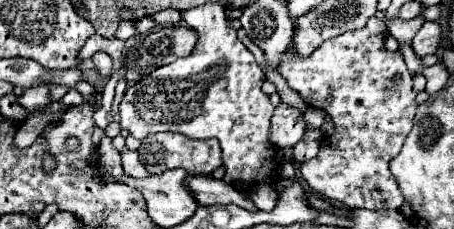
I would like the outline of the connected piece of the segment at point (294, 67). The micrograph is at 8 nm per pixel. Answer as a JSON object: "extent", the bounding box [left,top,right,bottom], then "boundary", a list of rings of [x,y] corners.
{"extent":[279,18,415,210],"boundary":[[[371,18],[365,28],[345,32],[335,36],[333,40],[323,42],[309,58],[297,58],[291,50],[285,52],[285,58],[279,66],[281,76],[285,76],[287,84],[303,96],[315,108],[321,108],[331,116],[335,124],[335,132],[325,136],[321,150],[315,158],[301,164],[303,180],[325,200],[335,200],[345,204],[347,208],[367,208],[367,210],[385,210],[385,208],[401,208],[403,194],[397,186],[395,176],[389,170],[391,158],[401,150],[415,116],[415,92],[411,74],[403,62],[399,52],[389,52],[385,48],[387,28],[381,20]]]}

